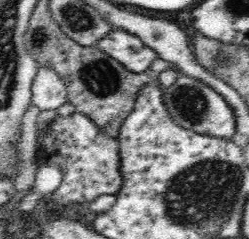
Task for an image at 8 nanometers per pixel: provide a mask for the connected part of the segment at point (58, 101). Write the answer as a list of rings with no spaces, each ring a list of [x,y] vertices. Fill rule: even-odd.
[[[41,65],[32,83],[32,105],[40,111],[59,109],[68,103],[65,82],[53,69]]]

